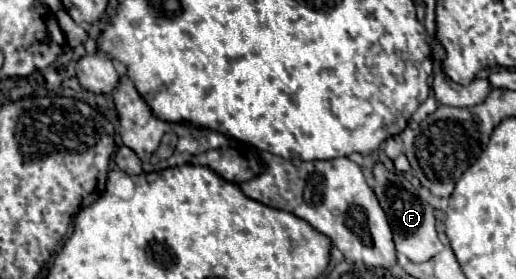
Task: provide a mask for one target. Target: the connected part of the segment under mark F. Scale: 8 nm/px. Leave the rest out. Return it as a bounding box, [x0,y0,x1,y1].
[375,164,443,262]

